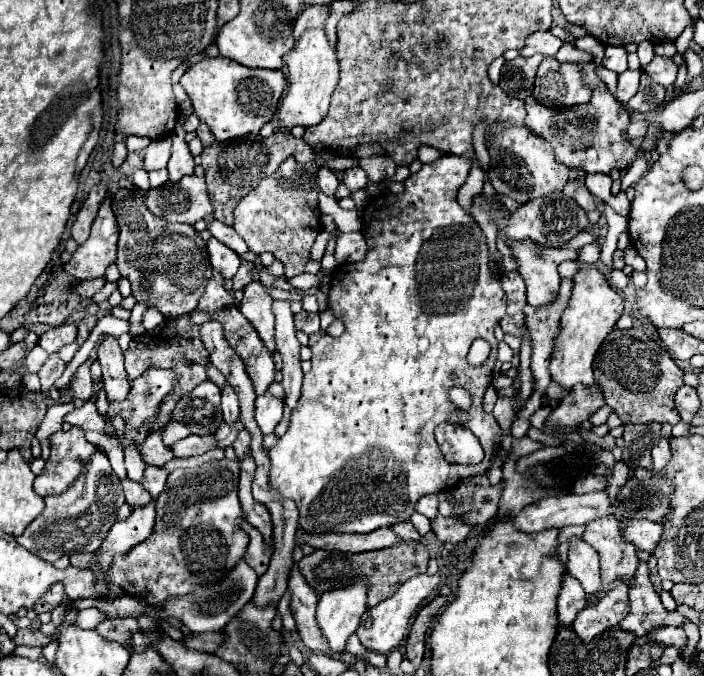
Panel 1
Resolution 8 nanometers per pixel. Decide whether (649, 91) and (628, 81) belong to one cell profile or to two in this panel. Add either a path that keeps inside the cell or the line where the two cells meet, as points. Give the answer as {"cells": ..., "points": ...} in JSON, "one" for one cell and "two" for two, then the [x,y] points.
{"cells":"two","points":[[639,86],[640,79],[643,74]]}

